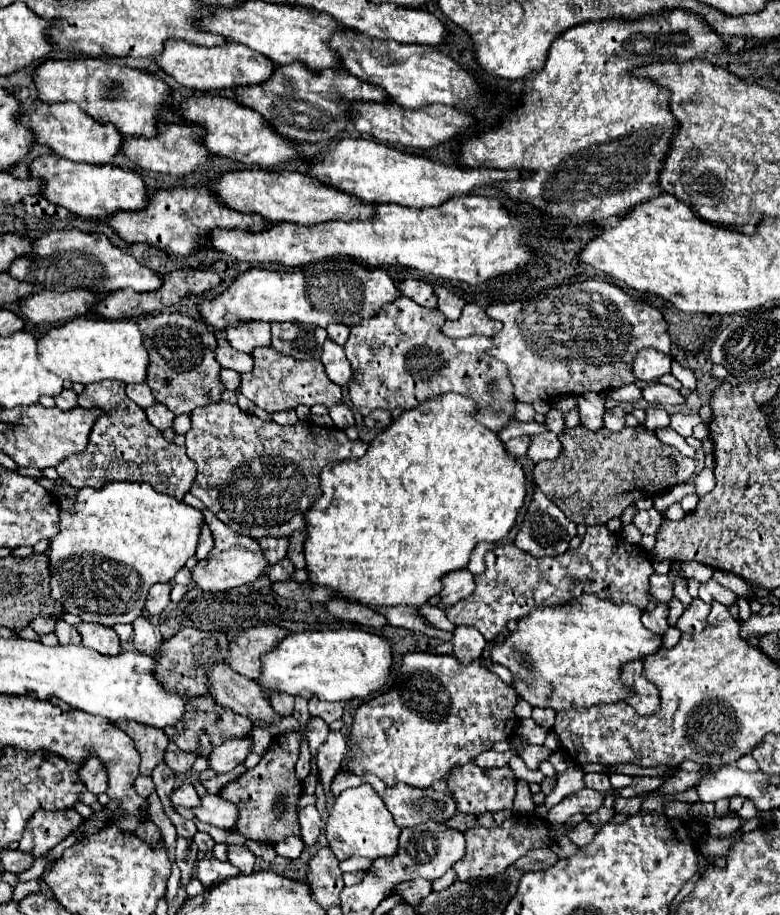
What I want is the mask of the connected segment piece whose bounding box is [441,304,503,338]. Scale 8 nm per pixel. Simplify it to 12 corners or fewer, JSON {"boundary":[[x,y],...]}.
{"boundary":[[467,304],[441,332],[449,338],[493,336],[503,328],[477,304]]}

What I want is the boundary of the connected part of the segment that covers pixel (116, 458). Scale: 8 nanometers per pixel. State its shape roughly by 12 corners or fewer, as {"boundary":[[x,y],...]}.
{"boundary":[[123,382],[85,386],[87,448],[55,466],[77,490],[147,482],[183,500],[197,476]]}

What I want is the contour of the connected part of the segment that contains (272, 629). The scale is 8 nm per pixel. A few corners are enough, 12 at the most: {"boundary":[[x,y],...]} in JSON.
{"boundary":[[273,624],[249,628],[229,642],[225,664],[257,678],[261,656],[287,630]]}

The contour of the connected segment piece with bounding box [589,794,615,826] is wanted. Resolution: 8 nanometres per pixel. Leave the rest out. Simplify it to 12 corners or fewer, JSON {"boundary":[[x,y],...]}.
{"boundary":[[613,796],[589,816],[589,822],[603,826],[613,818]]}

